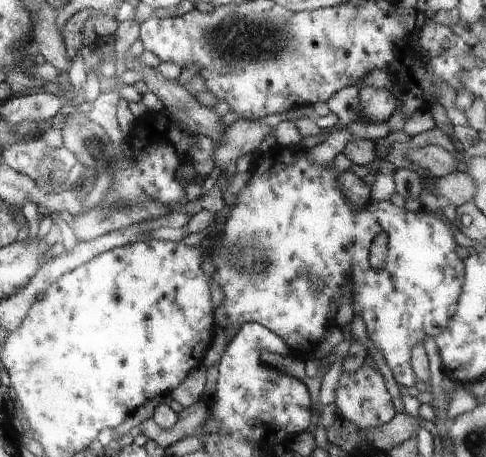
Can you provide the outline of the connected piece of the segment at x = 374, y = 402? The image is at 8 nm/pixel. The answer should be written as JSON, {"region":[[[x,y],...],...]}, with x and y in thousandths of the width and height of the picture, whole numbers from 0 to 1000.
{"region":[[[751,794],[728,814],[708,814],[706,807],[689,853],[687,882],[700,902],[698,912],[718,921],[741,941],[786,932],[817,908],[788,823],[776,805],[759,803]]]}

